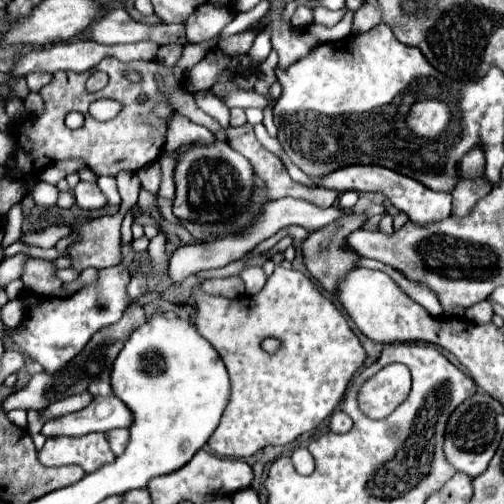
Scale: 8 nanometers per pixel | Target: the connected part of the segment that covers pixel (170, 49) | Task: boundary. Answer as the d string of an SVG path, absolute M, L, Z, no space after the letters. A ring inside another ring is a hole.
M167 45L159 48L156 60L164 66L173 67L181 57L183 47L180 45Z

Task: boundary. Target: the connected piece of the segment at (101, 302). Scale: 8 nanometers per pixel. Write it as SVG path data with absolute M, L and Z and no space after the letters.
M125 265L101 269L95 285L87 285L71 297L39 297L37 293L23 289L19 293L19 299L23 301L25 317L17 329L5 329L5 333L21 353L43 365L47 373L55 373L87 345L93 333L121 319L123 311L129 305L129 297L125 291L129 277L131 273Z

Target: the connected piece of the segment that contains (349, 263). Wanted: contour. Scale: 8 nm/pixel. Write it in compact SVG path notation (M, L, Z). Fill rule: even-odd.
M363 215L343 217L343 219L327 225L327 227L323 227L323 229L313 231L313 233L305 239L305 243L301 245L303 263L305 263L307 271L311 273L313 279L317 279L317 281L325 287L325 291L331 291L331 293L337 291L339 283L341 283L351 271L355 271L355 267L359 265L361 257L359 257L357 253L353 253L353 251L347 251L345 241L347 241L347 235L353 233L353 223L363 223L363 221L365 221Z

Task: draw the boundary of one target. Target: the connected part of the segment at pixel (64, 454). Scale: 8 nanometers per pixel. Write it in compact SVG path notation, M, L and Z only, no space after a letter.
M89 433L83 437L51 437L41 449L41 463L47 467L81 465L85 473L111 463L115 455L109 449L107 433Z

